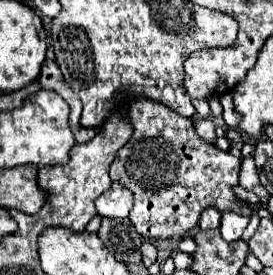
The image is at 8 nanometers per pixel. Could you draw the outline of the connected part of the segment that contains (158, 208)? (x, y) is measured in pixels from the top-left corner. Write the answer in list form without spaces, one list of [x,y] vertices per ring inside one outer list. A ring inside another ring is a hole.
[[[135,99],[127,111],[127,119],[133,125],[133,135],[125,149],[127,167],[115,167],[115,177],[111,179],[133,191],[135,205],[129,215],[133,227],[143,237],[177,241],[195,229],[201,211],[209,205],[215,205],[219,211],[251,213],[247,203],[239,201],[231,189],[239,183],[241,161],[205,143],[195,133],[191,119],[181,117],[163,103],[147,99]]]

